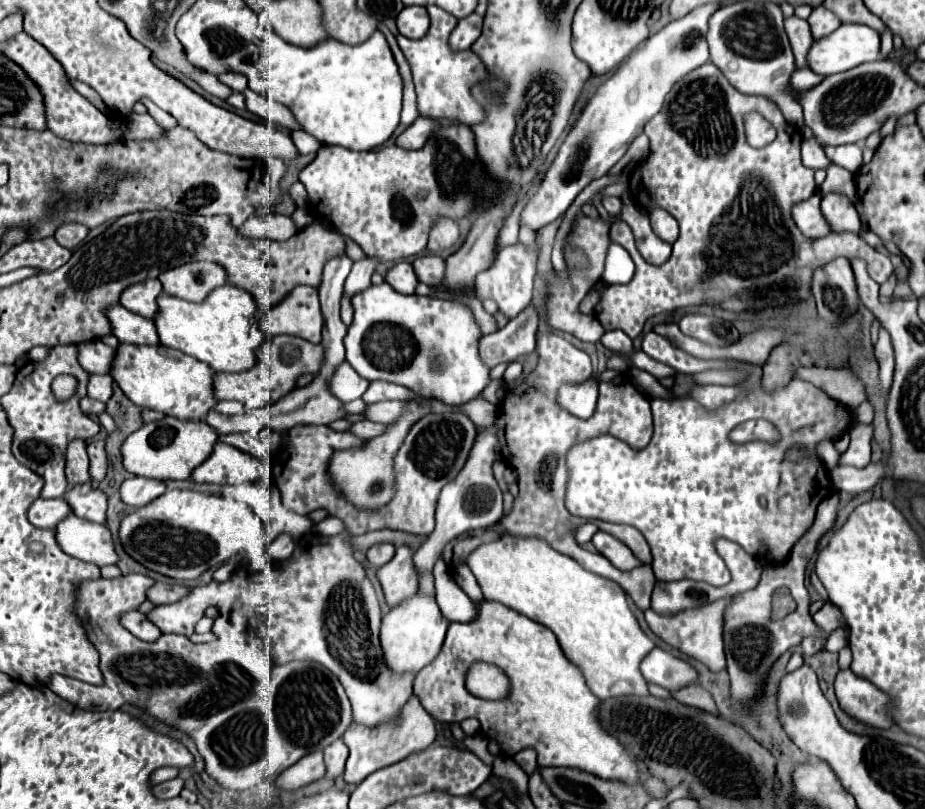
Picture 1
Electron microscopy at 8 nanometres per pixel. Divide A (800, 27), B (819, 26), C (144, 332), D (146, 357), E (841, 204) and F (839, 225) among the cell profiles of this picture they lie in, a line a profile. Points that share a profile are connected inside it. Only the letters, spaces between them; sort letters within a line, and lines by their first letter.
A
B
C
D
E F

